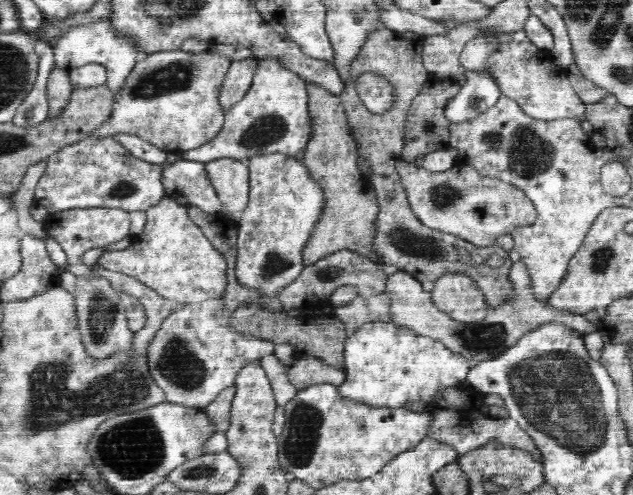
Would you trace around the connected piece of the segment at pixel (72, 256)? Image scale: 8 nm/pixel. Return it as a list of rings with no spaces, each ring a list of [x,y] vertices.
[[[74,208],[49,213],[44,222],[44,227],[49,236],[62,246],[67,254],[67,262],[63,272],[76,273],[78,277],[88,278],[92,275],[90,266],[82,264],[84,253],[98,247],[106,247],[112,242],[130,236],[130,214],[122,208]]]

